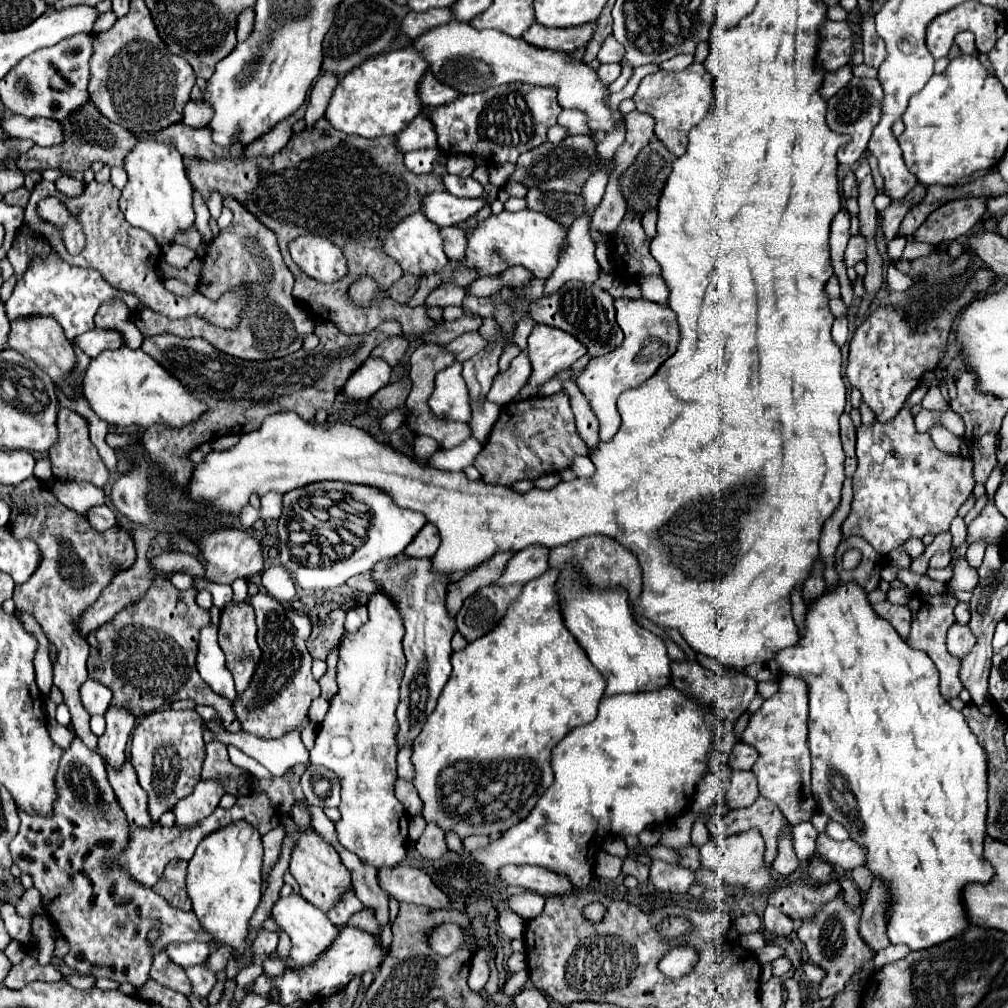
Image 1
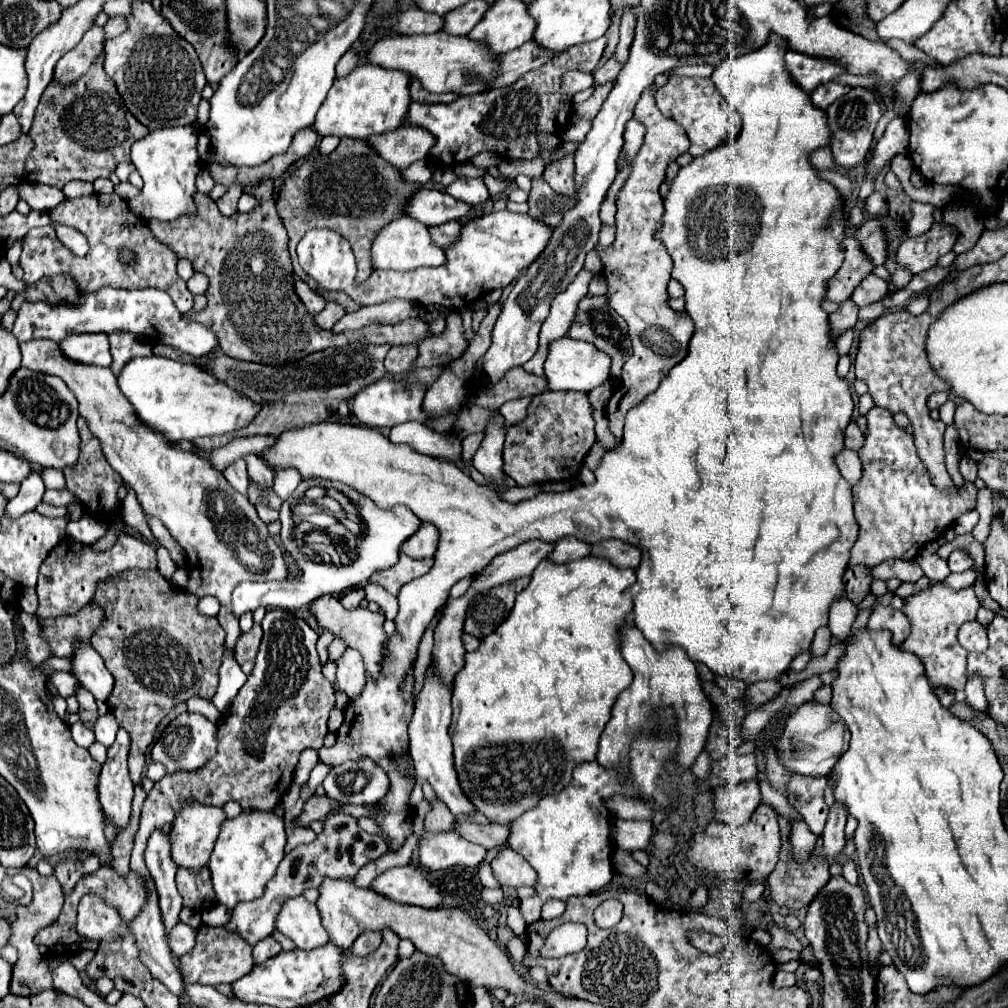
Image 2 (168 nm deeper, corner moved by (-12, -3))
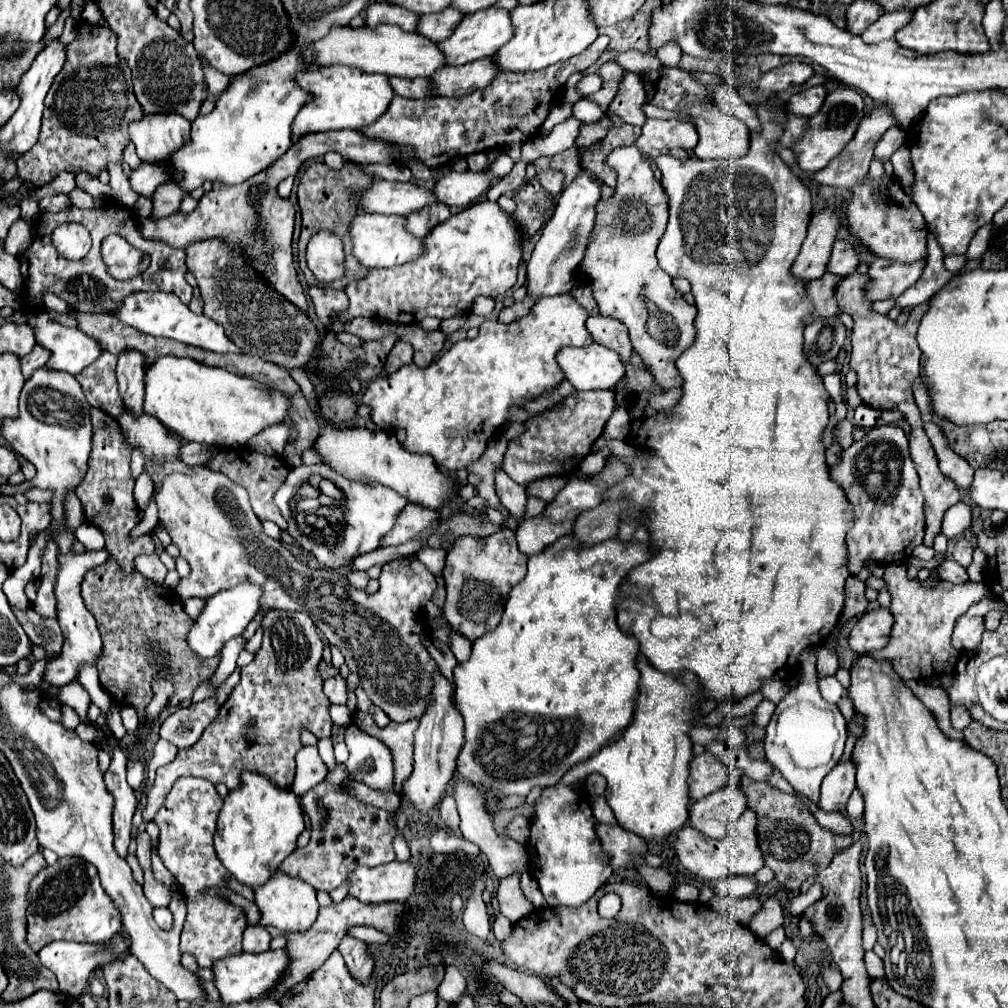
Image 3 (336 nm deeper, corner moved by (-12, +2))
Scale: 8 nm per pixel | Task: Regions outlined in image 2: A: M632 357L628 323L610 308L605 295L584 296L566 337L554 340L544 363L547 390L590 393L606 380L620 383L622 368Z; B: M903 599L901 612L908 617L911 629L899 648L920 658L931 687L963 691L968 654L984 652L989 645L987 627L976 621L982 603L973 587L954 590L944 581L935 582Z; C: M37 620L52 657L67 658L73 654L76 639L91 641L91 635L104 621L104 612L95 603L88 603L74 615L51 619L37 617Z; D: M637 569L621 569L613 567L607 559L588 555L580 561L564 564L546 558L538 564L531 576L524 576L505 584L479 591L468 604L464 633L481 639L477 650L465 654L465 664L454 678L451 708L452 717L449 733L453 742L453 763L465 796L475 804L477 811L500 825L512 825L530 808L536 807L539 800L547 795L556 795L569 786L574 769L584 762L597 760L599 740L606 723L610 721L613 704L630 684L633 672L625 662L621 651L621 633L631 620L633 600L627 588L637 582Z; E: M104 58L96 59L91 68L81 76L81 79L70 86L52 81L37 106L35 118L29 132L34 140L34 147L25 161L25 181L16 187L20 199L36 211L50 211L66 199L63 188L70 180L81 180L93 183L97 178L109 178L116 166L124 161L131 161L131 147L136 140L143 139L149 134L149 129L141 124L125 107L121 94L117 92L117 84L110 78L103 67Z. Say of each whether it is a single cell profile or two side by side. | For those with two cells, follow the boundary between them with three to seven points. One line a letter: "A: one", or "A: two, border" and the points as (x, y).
A: two, border (567, 336), (587, 341), (603, 351), (610, 358), (611, 379)
B: two, border (975, 619), (966, 621), (958, 629), (956, 635), (957, 641), (969, 652)
C: one
D: two, border (531, 576), (527, 585), (514, 598), (514, 603), (507, 618), (490, 634), (480, 638)
E: two, border (25, 181), (48, 184), (60, 189)

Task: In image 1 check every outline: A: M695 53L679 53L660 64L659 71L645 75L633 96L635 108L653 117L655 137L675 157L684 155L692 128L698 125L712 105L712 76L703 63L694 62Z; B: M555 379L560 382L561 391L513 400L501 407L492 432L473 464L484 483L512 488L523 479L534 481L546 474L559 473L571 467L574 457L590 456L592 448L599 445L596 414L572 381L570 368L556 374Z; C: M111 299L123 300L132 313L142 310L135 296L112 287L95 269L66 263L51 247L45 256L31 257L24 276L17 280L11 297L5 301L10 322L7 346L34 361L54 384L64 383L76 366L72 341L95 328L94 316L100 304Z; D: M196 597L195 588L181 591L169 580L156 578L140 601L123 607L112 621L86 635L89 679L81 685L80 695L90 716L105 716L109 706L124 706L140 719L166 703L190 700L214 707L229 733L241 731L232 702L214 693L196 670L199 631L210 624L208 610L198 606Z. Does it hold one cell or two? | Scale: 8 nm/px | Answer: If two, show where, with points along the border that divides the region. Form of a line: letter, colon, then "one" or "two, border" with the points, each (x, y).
A: two, border (693, 62), (680, 69), (660, 68)
B: two, border (561, 390), (569, 398), (574, 424), (579, 436), (591, 449)
C: two, border (9, 320), (29, 315), (51, 315), (71, 341)
D: two, border (89, 678), (100, 682), (112, 693), (111, 705)

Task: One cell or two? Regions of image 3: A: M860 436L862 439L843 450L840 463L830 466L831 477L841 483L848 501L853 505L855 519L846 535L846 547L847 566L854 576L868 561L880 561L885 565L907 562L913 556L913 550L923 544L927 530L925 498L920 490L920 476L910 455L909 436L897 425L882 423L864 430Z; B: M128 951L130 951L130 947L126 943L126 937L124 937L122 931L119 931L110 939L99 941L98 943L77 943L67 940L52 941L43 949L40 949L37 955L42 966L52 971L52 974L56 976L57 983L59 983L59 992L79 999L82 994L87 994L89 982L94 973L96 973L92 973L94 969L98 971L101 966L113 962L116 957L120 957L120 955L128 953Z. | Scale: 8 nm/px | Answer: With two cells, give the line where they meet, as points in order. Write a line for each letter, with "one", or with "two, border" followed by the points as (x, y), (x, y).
A: one
B: one

